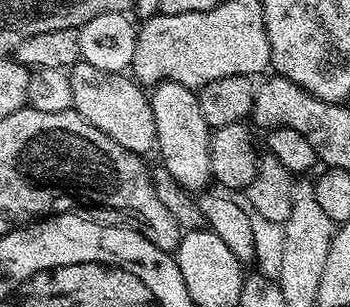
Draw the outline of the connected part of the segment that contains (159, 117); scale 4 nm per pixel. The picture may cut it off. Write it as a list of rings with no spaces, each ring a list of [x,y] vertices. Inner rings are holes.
[[[159,82],[152,87],[149,94],[151,112],[155,112],[155,132],[157,133],[157,150],[161,154],[160,165],[185,190],[201,192],[210,185],[211,172],[211,128],[203,120],[196,93],[188,90],[183,84]],[[205,186],[205,187],[204,187]]]

